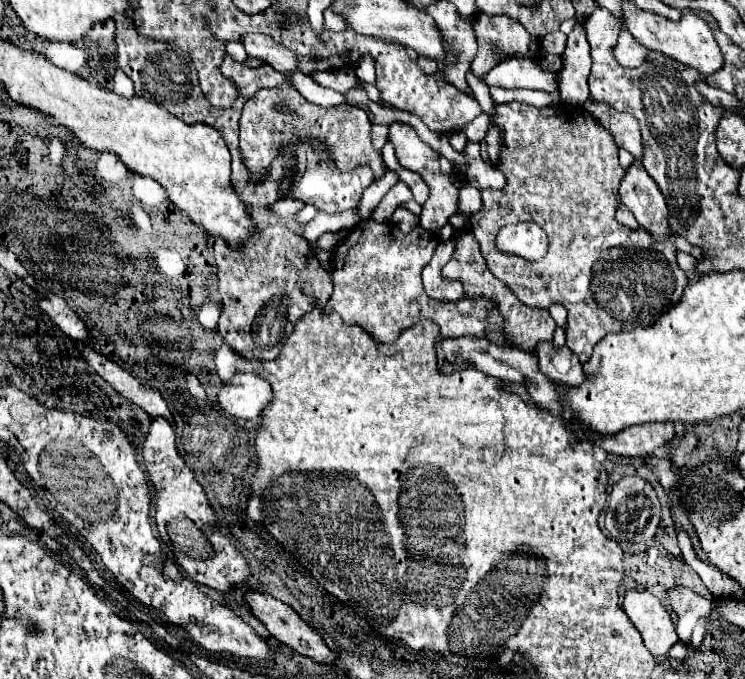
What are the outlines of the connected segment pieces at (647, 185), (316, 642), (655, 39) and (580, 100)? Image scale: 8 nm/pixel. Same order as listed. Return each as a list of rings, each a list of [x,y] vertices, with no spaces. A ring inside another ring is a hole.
[[[633,163],[629,169],[625,169],[625,177],[621,179],[619,187],[619,199],[635,215],[637,223],[645,227],[653,237],[665,239],[671,235],[667,225],[669,209],[665,197],[639,163]]]
[[[247,591],[243,599],[245,599],[245,603],[249,605],[251,613],[267,627],[267,631],[269,631],[279,643],[283,643],[283,645],[291,647],[293,651],[297,651],[297,653],[301,653],[301,655],[305,655],[305,657],[311,657],[313,661],[319,661],[319,663],[335,661],[337,655],[335,655],[333,651],[329,651],[329,647],[325,645],[325,641],[321,639],[321,635],[319,635],[313,627],[309,627],[301,617],[297,617],[297,613],[295,613],[291,607],[287,607],[285,603],[277,601],[277,599],[271,597],[271,595],[265,595],[265,593],[261,593],[261,591]]]
[[[623,3],[623,19],[627,23],[629,33],[635,37],[637,43],[645,45],[651,51],[659,51],[663,55],[669,55],[671,59],[675,59],[687,67],[693,67],[703,77],[709,77],[723,67],[723,55],[719,51],[719,45],[715,41],[713,31],[699,15],[695,15],[691,11],[685,13],[681,17],[681,21],[669,21],[665,17],[651,13],[651,11],[643,11],[643,9],[635,7],[633,3]]]
[[[577,23],[569,33],[567,49],[563,53],[563,69],[559,71],[561,103],[569,107],[583,107],[589,97],[587,77],[591,71],[589,43],[583,23]]]

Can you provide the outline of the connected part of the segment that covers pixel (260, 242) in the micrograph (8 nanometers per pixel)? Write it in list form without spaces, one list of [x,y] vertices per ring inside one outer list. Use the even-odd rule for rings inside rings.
[[[281,225],[256,231],[242,245],[233,249],[225,239],[215,239],[215,261],[221,295],[219,333],[225,343],[245,359],[275,359],[293,323],[315,307],[329,301],[333,281],[317,257],[307,249],[307,241]],[[297,243],[303,243],[301,247]]]

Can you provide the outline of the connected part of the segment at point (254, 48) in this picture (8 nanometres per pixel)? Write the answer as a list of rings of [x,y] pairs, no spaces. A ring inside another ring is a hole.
[[[247,34],[241,37],[241,43],[249,55],[249,59],[257,59],[263,65],[269,65],[277,71],[293,73],[295,69],[295,53],[285,49],[281,43],[275,43],[270,35]]]

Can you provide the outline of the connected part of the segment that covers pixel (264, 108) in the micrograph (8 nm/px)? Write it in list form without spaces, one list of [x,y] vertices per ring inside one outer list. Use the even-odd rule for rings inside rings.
[[[281,85],[273,89],[261,89],[251,97],[245,107],[243,115],[239,119],[239,147],[243,165],[249,171],[249,177],[253,183],[263,183],[265,173],[269,171],[273,159],[277,155],[283,155],[283,147],[293,143],[313,143],[319,141],[327,147],[331,161],[335,161],[339,171],[353,171],[355,167],[369,165],[373,169],[373,177],[381,175],[381,171],[387,171],[381,151],[377,151],[371,143],[371,121],[367,113],[353,105],[341,105],[341,107],[319,107],[309,101],[305,101],[293,87]],[[285,103],[293,111],[299,113],[299,119],[287,119],[285,115],[277,113],[273,105]]]

